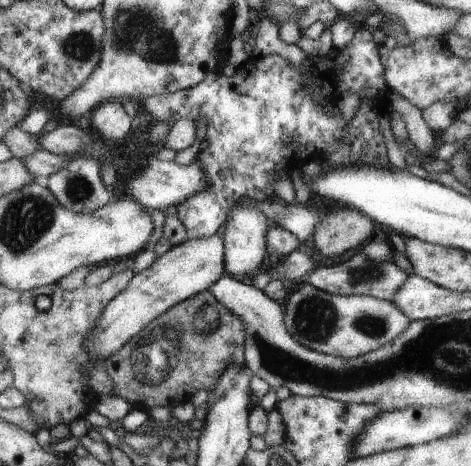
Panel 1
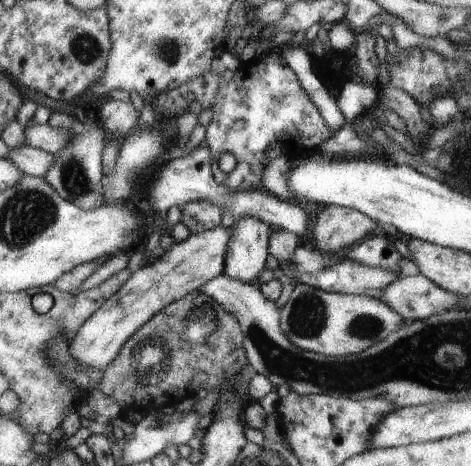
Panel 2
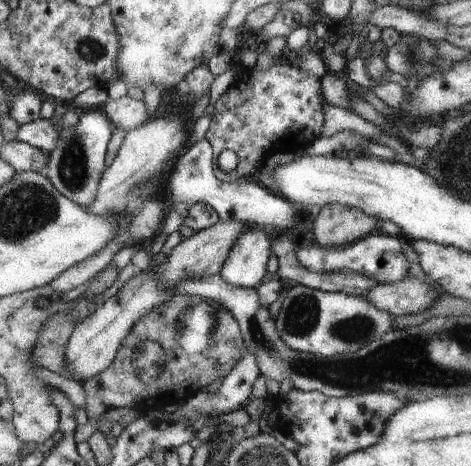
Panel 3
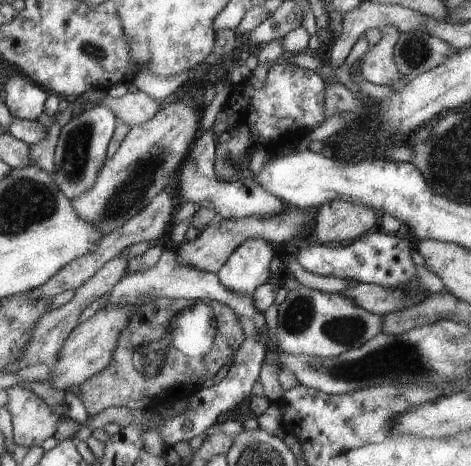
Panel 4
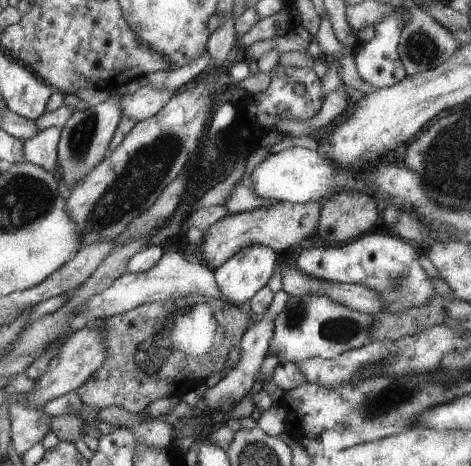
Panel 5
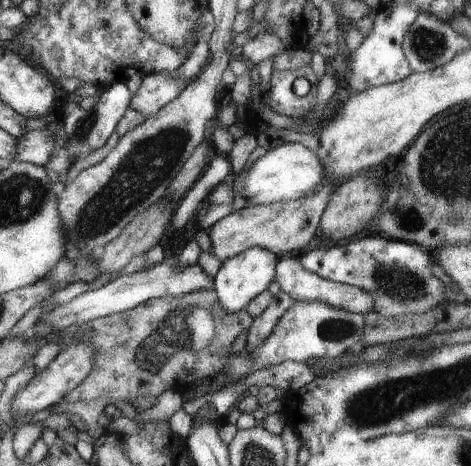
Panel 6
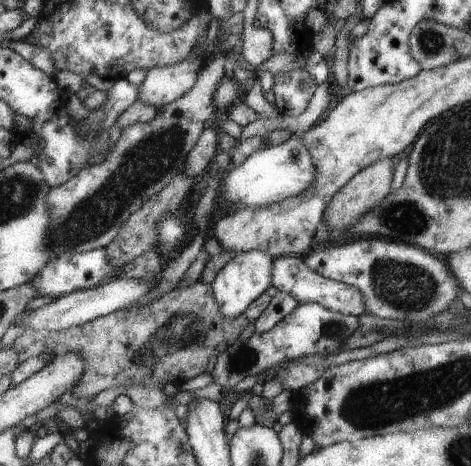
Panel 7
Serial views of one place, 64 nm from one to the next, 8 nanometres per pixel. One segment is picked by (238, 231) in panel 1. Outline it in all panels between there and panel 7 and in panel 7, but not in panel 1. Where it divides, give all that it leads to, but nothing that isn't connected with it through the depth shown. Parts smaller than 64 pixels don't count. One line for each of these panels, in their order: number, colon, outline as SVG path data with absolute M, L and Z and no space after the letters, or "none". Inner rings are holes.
2: M243 216L233 222L231 238L227 242L227 256L223 274L241 280L243 284L255 284L257 272L265 270L269 228L255 216Z
3: M249 226L233 244L219 276L233 286L257 288L269 258L269 238L263 226Z
4: M263 238L245 240L229 260L219 268L217 276L229 290L251 296L269 278L269 262L273 258L273 246Z
5: M261 244L241 248L223 266L213 270L221 300L235 308L245 308L247 302L267 286L275 258L273 250Z
6: M249 248L249 250L241 252L239 256L225 260L221 264L221 268L217 270L217 274L213 276L215 278L213 292L219 296L219 304L231 314L243 310L251 300L255 300L255 296L259 296L261 292L267 290L267 284L273 278L273 268L277 268L275 264L279 264L279 262L277 262L275 254L269 252L267 248Z
7: M251 250L251 252L239 252L235 254L215 276L211 288L215 292L215 300L219 304L219 310L225 318L237 318L241 316L249 304L253 304L269 286L269 278L273 278L271 270L271 258L267 252Z

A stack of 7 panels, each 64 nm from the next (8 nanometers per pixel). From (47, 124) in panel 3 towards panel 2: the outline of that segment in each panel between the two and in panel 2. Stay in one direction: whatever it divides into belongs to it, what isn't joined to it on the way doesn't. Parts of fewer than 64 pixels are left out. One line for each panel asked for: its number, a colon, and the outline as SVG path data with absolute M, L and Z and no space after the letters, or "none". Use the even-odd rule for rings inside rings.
2: M79 118L69 128L49 128L47 124L41 124L41 126L33 126L33 128L25 128L25 142L31 148L45 150L45 152L55 156L57 152L61 152L65 148L65 144L69 144L69 140L79 130L81 130Z

